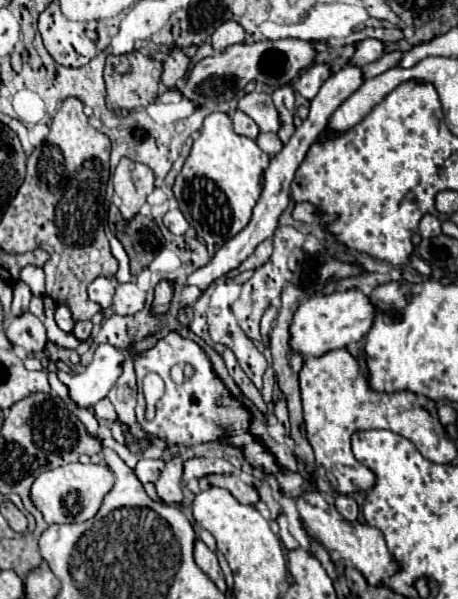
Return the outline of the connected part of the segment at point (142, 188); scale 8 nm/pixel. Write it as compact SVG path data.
M122 158L112 176L114 192L120 196L120 212L126 220L136 216L146 202L146 196L154 190L154 174L148 166Z

